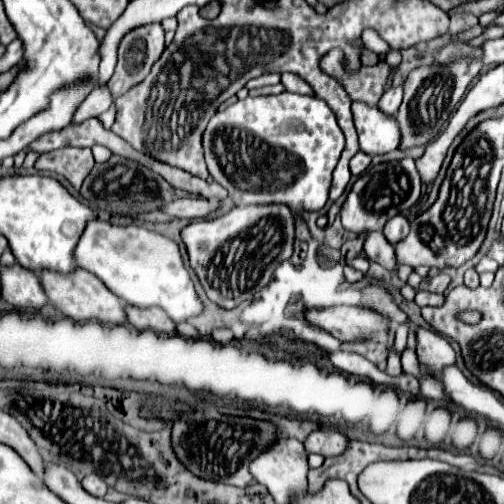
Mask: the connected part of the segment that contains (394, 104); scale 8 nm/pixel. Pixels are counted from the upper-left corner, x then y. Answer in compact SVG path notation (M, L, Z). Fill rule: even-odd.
M394 87L388 89L388 91L380 97L380 101L378 101L380 111L384 111L386 115L396 115L400 103L402 103L402 89L400 89L400 87L398 87L398 89L394 89Z

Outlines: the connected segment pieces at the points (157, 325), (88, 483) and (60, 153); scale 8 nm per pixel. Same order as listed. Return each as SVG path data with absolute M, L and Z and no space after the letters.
M126 305L128 311L128 325L136 327L138 331L154 331L154 333L164 333L164 335L176 335L176 327L174 321L168 319L168 315L164 315L164 311L160 311L158 307L132 307Z
M86 475L84 479L82 479L82 487L90 493L90 495L94 495L94 497L104 497L106 495L106 483L98 477L98 475Z
M62 147L56 151L42 153L40 159L34 165L38 171L52 171L58 175L64 175L70 185L78 191L90 169L94 167L94 157L90 149L78 149L78 147Z

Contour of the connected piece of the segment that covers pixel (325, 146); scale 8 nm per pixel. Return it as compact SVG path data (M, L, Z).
M284 91L270 97L246 97L224 111L218 111L204 131L206 165L214 181L228 189L236 205L284 203L290 209L320 211L328 201L332 171L344 149L344 135L334 113L316 95Z

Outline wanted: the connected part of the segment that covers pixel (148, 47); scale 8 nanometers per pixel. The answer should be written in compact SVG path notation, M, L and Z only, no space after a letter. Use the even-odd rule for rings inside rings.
M160 23L140 27L130 31L118 49L118 65L108 81L108 89L112 91L112 97L124 95L124 91L130 91L138 83L142 83L164 51L164 29Z

